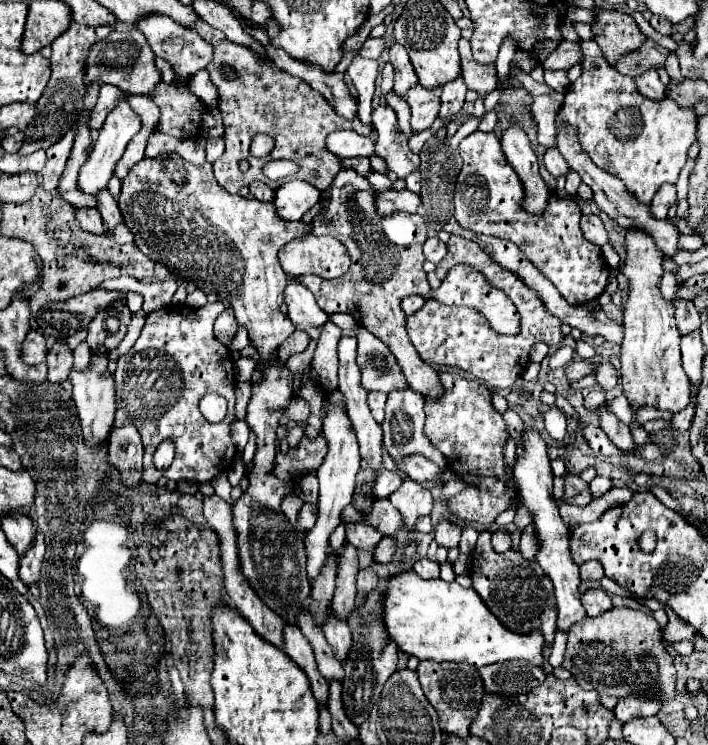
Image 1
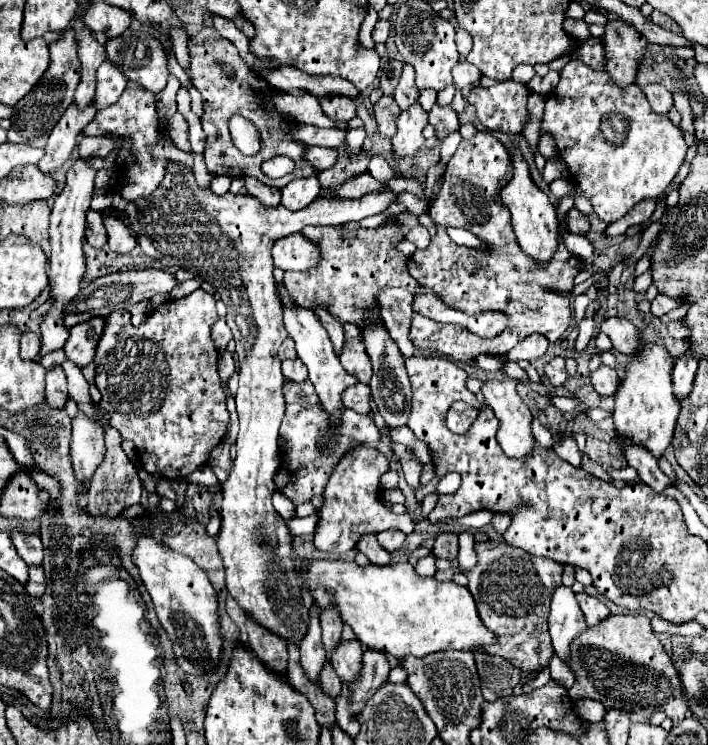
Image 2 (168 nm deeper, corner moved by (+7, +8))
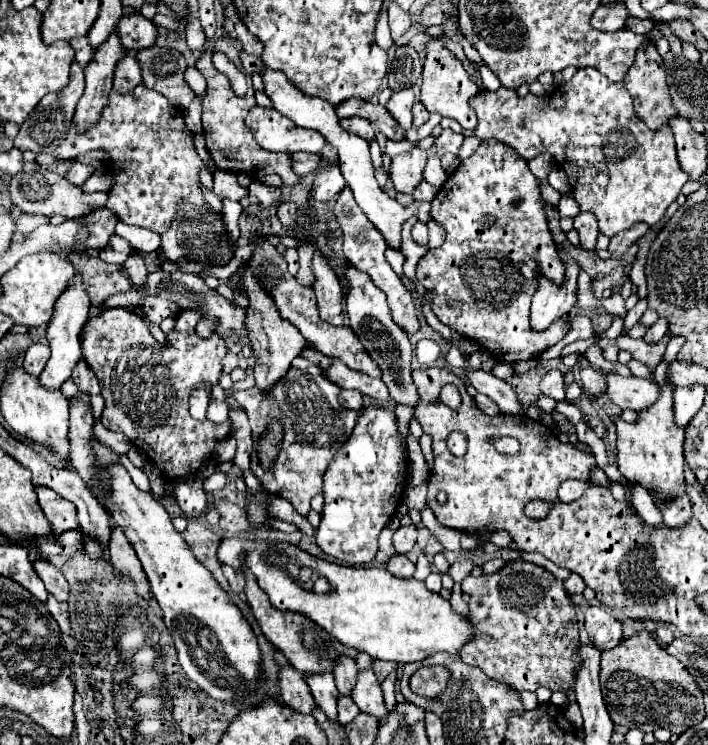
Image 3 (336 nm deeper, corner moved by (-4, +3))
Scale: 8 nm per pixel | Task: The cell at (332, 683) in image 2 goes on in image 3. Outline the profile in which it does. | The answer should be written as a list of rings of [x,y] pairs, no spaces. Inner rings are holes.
[[[342,696],[342,698],[338,698],[338,722],[342,724],[342,726],[346,726],[348,722],[352,722],[356,716],[358,716],[358,708],[356,708],[356,704],[352,702],[352,698],[348,698],[348,696]]]

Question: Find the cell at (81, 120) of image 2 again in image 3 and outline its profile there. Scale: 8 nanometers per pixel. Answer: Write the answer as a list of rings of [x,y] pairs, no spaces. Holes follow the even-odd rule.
[[[116,30],[106,38],[106,42],[98,46],[92,64],[88,64],[88,68],[84,70],[86,90],[74,114],[74,124],[80,124],[80,128],[96,124],[96,116],[100,116],[100,108],[104,106],[104,100],[108,100],[108,92],[112,90],[116,64],[126,56],[126,52],[128,50],[116,36]]]

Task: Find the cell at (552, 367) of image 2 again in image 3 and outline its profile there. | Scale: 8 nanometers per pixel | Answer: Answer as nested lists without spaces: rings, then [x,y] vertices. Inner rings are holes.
[[[550,370],[544,374],[544,378],[540,380],[540,392],[554,398],[556,402],[564,400],[564,384],[562,384],[562,374],[558,370]]]

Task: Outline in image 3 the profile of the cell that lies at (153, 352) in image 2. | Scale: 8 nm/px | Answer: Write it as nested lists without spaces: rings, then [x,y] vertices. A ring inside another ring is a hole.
[[[108,308],[90,316],[80,334],[82,358],[102,386],[102,426],[126,434],[168,478],[194,476],[216,444],[230,434],[230,422],[198,422],[188,412],[190,392],[200,382],[218,382],[222,358],[228,352],[220,336],[202,340],[196,334],[194,328],[200,318],[198,312],[182,310],[176,316],[174,330],[168,334],[168,348],[162,348],[154,340],[136,312],[124,308]]]

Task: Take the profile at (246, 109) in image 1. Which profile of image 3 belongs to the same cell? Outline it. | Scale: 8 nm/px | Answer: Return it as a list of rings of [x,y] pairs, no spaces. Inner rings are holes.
[[[220,38],[214,42],[214,46],[210,46],[202,58],[198,60],[196,68],[200,70],[200,74],[206,78],[208,82],[208,92],[204,96],[204,102],[202,102],[202,128],[204,128],[204,138],[206,138],[206,148],[214,160],[214,164],[220,168],[220,170],[228,170],[228,172],[236,172],[236,174],[246,174],[250,176],[252,180],[260,180],[262,176],[266,174],[278,174],[286,186],[292,186],[294,182],[298,182],[298,176],[292,172],[292,160],[288,154],[268,154],[266,150],[262,150],[256,140],[252,140],[252,132],[248,132],[248,128],[244,128],[242,124],[242,118],[244,114],[248,114],[248,108],[252,108],[252,104],[256,104],[255,90],[250,88],[252,81],[250,77],[248,81],[248,90],[246,96],[236,96],[230,88],[230,80],[218,72],[212,64],[212,52],[224,52],[228,56],[228,60],[232,60],[238,68],[242,68],[242,62],[238,58],[242,50],[242,44],[240,40],[230,40],[230,38]],[[254,92],[254,98],[248,93]],[[240,126],[244,132],[240,132]]]

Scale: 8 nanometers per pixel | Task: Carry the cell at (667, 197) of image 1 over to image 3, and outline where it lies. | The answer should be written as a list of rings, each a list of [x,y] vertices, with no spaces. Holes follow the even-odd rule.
[[[634,224],[632,228],[628,228],[628,230],[624,230],[624,232],[620,232],[620,234],[616,234],[616,236],[610,238],[608,252],[612,254],[612,258],[620,260],[620,256],[622,256],[638,238],[642,238],[646,232],[648,232],[648,228],[644,228],[644,224]]]

